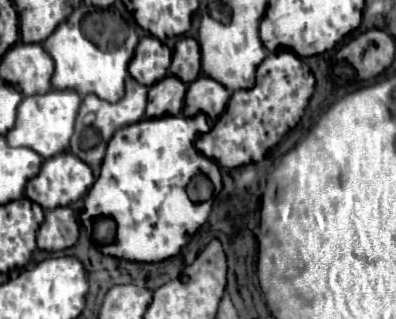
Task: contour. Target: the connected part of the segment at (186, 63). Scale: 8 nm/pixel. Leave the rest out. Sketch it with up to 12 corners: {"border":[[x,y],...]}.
{"border":[[194,38],[176,42],[170,72],[184,84],[200,74]]}

